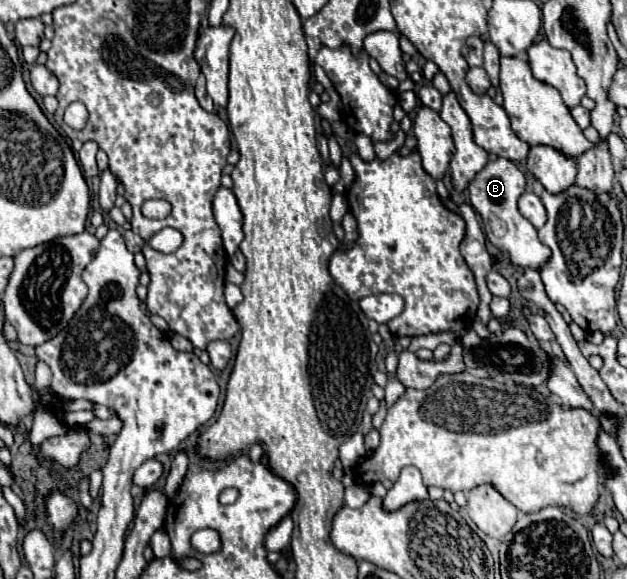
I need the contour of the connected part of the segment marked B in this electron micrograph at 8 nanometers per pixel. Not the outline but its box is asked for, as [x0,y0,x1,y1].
[469,158,551,271]

